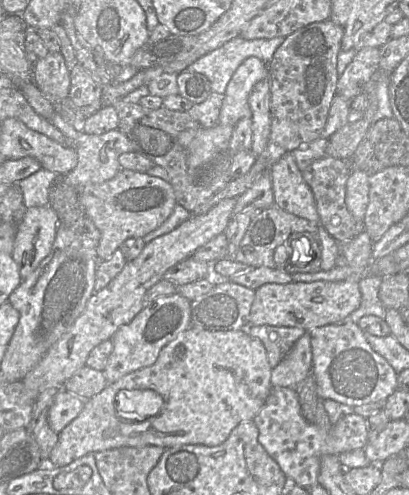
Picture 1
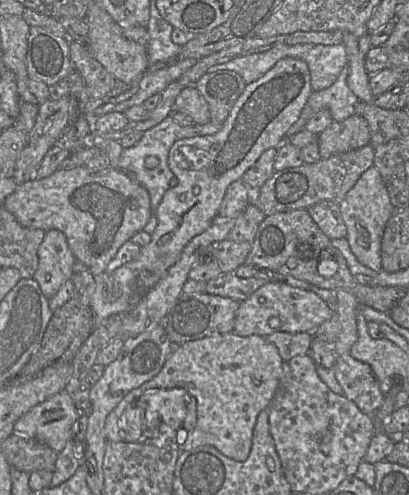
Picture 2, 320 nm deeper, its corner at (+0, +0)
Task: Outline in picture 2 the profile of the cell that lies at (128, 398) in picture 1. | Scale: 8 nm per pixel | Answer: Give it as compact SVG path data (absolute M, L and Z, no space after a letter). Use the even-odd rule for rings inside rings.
M184 387L150 389L137 399L137 404L144 410L144 425L146 427L158 432L161 428L169 427L169 429L175 430L176 440L178 430L188 432L193 430L196 425L196 400Z

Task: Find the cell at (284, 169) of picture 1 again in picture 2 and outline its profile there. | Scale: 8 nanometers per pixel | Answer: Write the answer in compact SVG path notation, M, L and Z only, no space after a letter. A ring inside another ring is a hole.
M324 200L307 210L314 222L331 240L346 237L347 228L340 212L339 203Z

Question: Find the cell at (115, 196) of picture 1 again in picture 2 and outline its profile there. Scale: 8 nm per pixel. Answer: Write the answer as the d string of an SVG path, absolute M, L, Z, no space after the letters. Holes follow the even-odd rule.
M85 166L58 169L43 179L30 179L8 195L4 207L22 226L30 229L61 231L76 260L83 263L94 277L103 274L119 248L143 230L151 217L150 196L147 190L128 173L117 168L93 170Z

